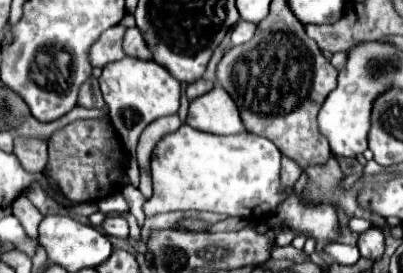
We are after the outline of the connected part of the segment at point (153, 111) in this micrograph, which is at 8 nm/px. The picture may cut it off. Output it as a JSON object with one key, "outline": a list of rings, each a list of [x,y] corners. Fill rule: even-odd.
{"outline":[[[124,56],[122,60],[106,64],[102,68],[102,76],[98,78],[98,82],[100,82],[102,96],[106,100],[106,106],[108,106],[112,126],[122,136],[124,146],[129,153],[125,172],[130,178],[131,185],[137,188],[140,183],[140,171],[136,158],[138,136],[152,120],[178,112],[180,82],[154,60],[138,60],[130,56]]]}

